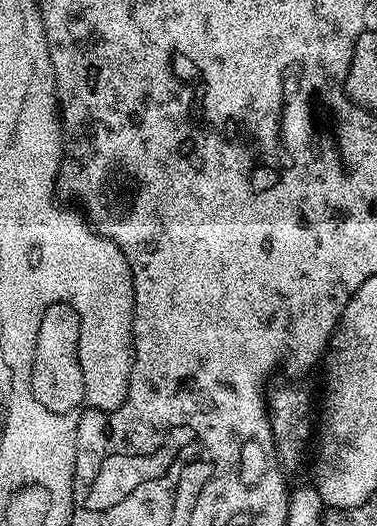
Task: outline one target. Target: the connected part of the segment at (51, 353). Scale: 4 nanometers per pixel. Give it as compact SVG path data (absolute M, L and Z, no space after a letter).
M59 302L40 318L38 344L35 350L35 392L39 403L51 407L53 413L65 413L65 407L70 407L74 412L84 404L84 381L77 355L79 333L79 315L71 304Z

